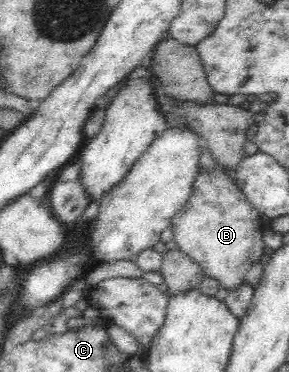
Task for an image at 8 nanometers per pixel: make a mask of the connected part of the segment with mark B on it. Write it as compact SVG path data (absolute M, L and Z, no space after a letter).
M215 166L208 172L199 169L189 200L173 216L170 227L178 250L197 262L206 277L231 291L241 287L251 265L264 253L263 222L243 191Z

